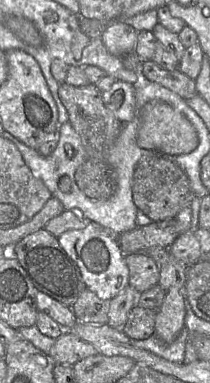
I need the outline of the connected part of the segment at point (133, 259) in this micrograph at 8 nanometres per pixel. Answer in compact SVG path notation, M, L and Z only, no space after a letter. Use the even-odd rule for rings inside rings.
M144 253L125 254L129 269L129 286L142 293L159 283L160 267Z

